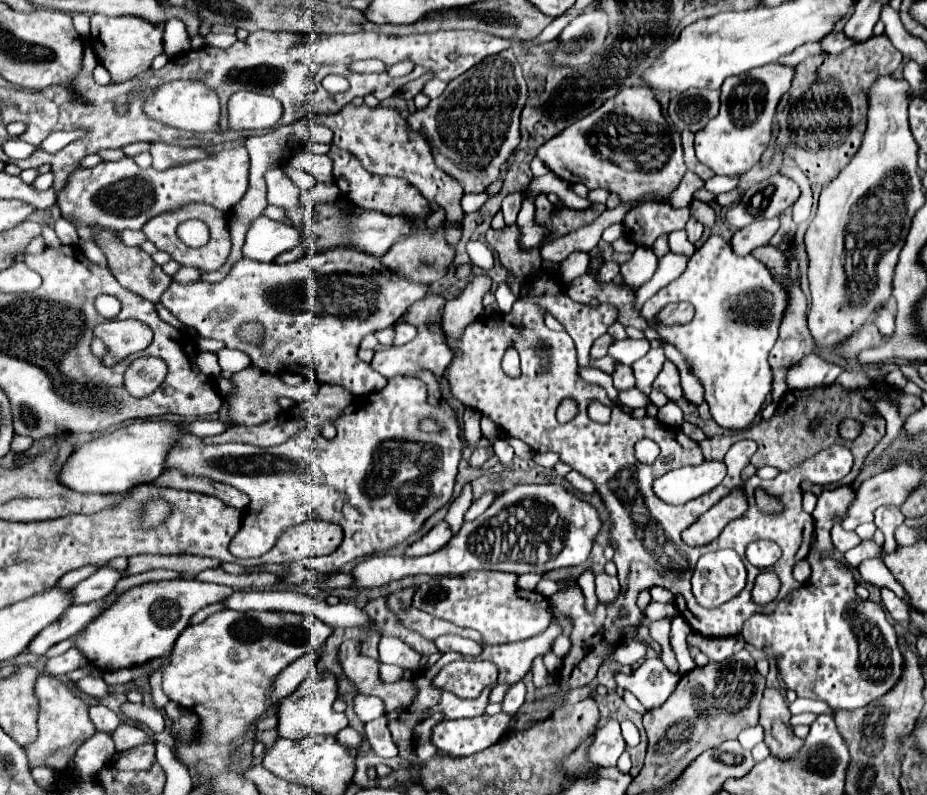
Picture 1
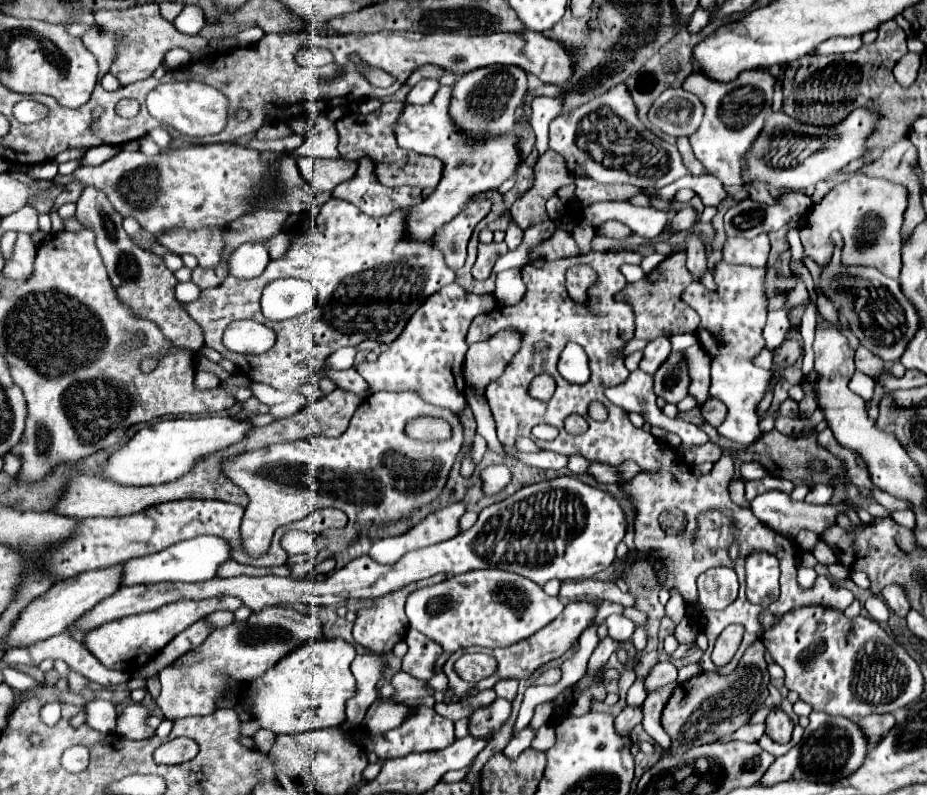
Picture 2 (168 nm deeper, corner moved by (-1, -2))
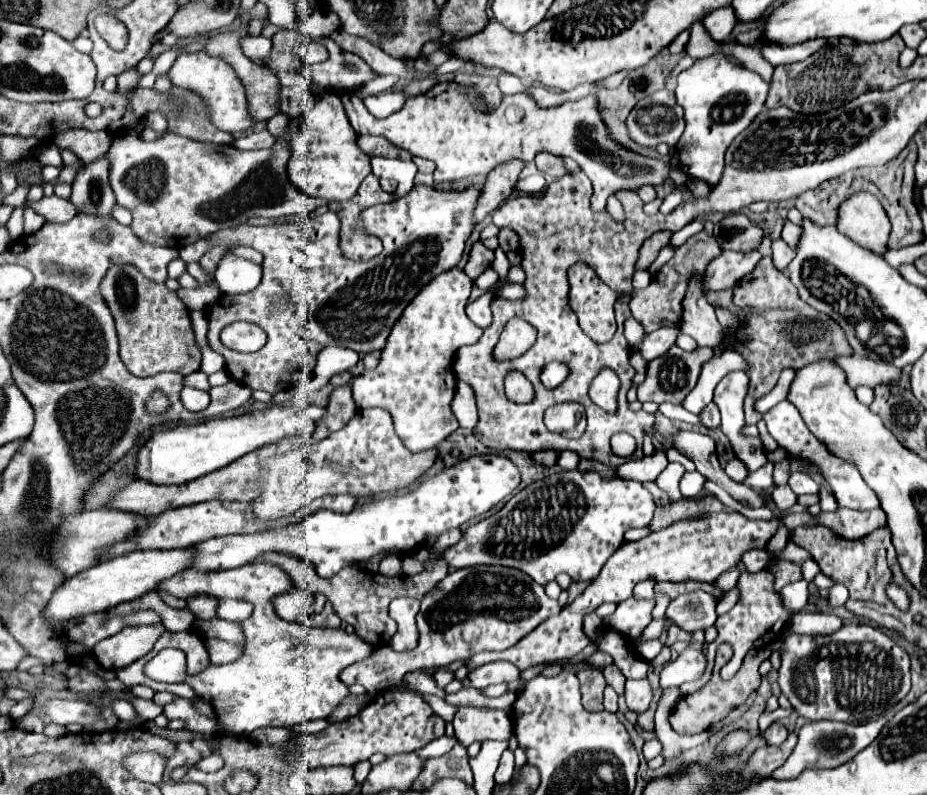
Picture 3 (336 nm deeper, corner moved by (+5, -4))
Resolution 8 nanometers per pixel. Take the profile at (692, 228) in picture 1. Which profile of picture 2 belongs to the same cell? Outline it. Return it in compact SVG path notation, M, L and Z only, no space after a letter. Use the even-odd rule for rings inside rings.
M690 232L686 240L686 266L696 280L706 270L706 250L694 232Z

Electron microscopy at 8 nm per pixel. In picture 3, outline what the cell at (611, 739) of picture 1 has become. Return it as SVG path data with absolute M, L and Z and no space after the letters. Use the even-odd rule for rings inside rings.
M648 678L642 680L626 680L626 702L632 710L644 712L652 700L652 688Z

